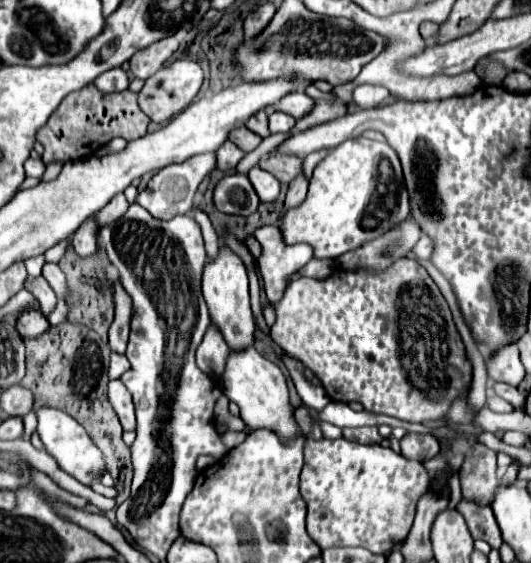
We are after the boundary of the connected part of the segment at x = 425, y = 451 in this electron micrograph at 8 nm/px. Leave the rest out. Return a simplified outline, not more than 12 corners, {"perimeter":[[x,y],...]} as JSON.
{"perimeter":[[409,433],[401,439],[405,459],[429,461],[441,447],[433,435]]}

